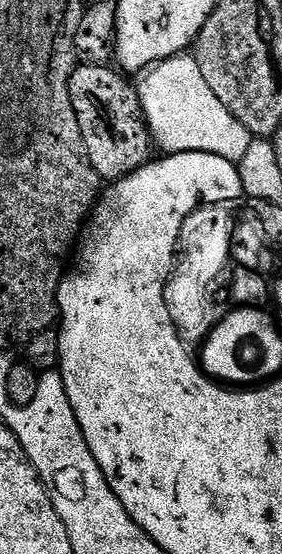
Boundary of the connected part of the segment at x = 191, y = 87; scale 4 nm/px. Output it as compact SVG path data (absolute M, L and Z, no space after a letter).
M182 53L172 59L164 59L145 77L139 83L141 108L145 110L145 124L154 144L160 150L162 147L162 152L202 151L240 164L251 142L250 133L235 121L235 117L231 117L231 113L227 113L227 109L223 109L223 101L211 93L192 54Z

